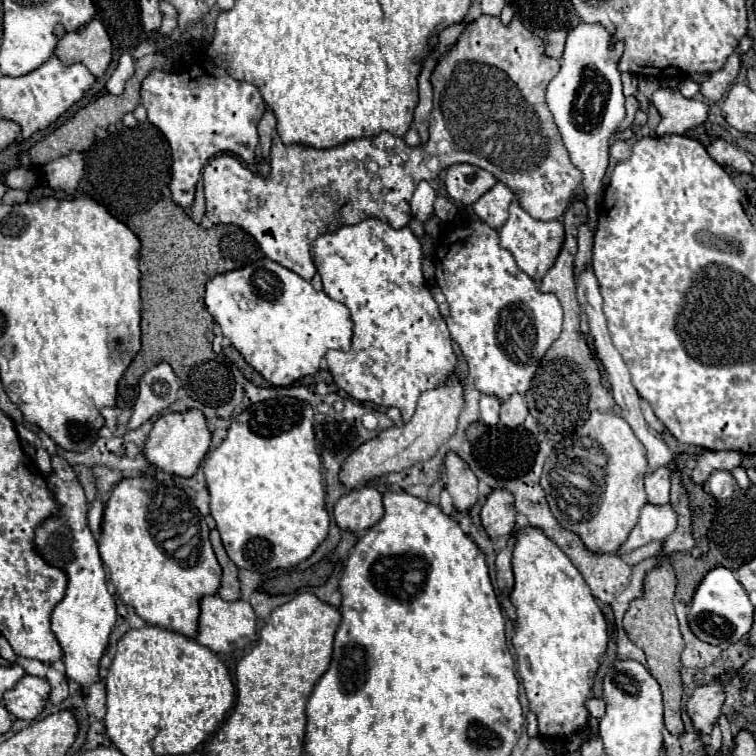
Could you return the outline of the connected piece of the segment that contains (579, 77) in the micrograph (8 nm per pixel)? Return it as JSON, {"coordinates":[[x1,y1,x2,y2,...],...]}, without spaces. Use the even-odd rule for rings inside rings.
{"coordinates":[[579,23,569,31,559,73,547,85,547,105,563,137,571,163,583,173,583,189,589,193,587,225,595,229,601,205,601,179,609,165,609,145,615,129,625,119,625,97,617,63,623,53,623,41,613,43,613,35,601,23]]}

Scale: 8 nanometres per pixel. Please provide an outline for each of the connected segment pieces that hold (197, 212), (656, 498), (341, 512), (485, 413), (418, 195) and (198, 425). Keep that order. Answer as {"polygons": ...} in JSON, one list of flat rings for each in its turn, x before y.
{"polygons":[[[199,181,197,183,197,191,195,191,195,199,193,199,193,205,191,205,191,219,195,223,201,223,203,215,205,215,205,197,203,197,203,183]],[[657,469,657,473,647,473,645,489,651,505,669,503,669,489,671,489,669,477,671,477,669,469]],[[371,485,347,491,333,509,337,525,361,535,383,517,381,497,381,491]],[[481,395,481,421,489,427,497,425,499,423,499,399,493,397,493,395]],[[427,181,419,183,417,191,413,195,413,201,411,201,413,217,419,219,419,221,427,221,433,215,433,203,435,203,435,191,433,191,433,187]],[[189,409,185,413,169,413,159,417,153,423,153,429,145,441,143,455,147,463,151,463,157,469,163,469,165,473,177,477,193,477,207,455,209,445,211,445,211,433,207,429,207,421,203,413,197,409]]]}

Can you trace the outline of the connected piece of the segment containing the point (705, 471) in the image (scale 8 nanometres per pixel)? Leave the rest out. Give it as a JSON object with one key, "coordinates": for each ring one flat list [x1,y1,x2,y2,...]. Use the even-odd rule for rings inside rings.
{"coordinates":[[701,451,697,455,697,467,691,471,691,481,703,485,713,471,731,471,733,467,741,465,741,459,743,455,737,451]]}

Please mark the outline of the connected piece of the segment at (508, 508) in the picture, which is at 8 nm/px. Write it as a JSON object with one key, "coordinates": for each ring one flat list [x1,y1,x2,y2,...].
{"coordinates":[[503,489,491,491,485,505,481,507,481,525,487,531,489,539,507,537,515,527,515,509,513,495]]}

